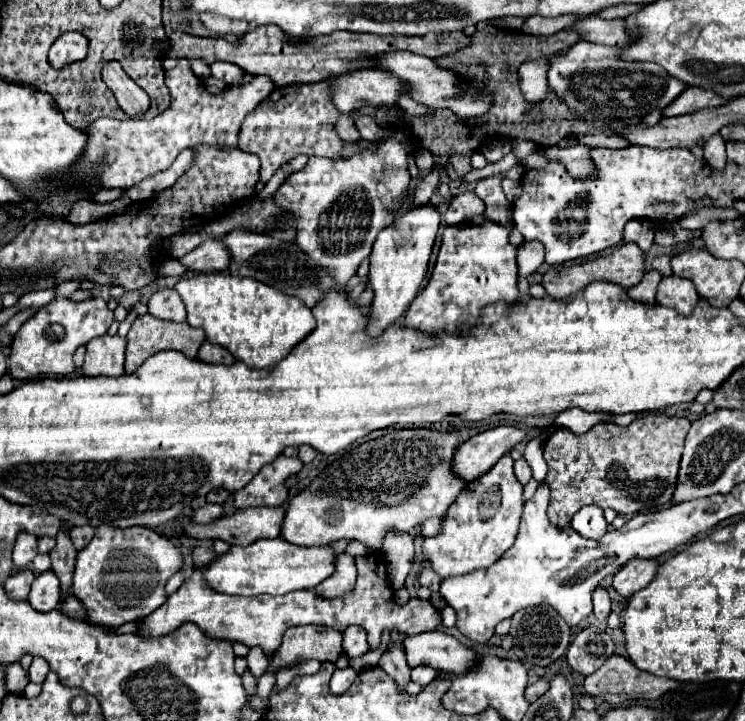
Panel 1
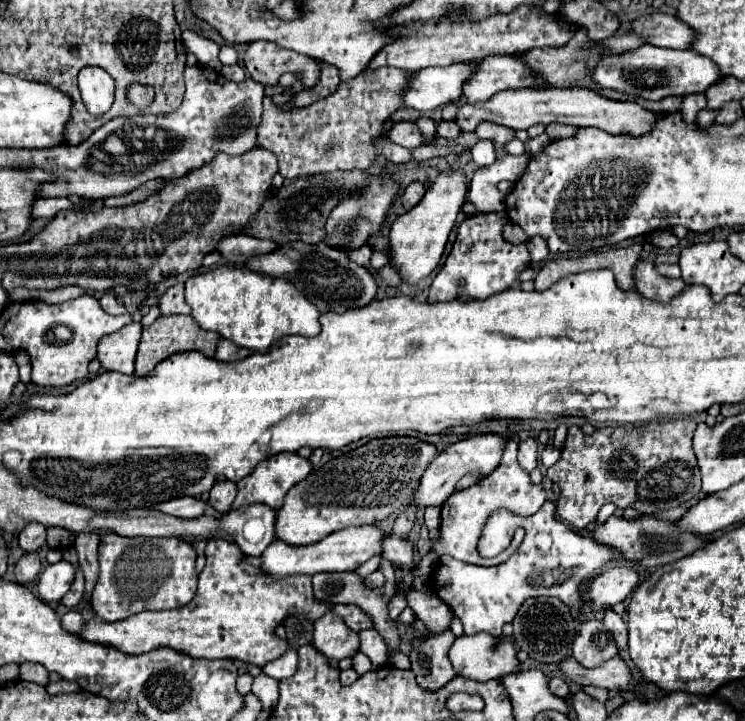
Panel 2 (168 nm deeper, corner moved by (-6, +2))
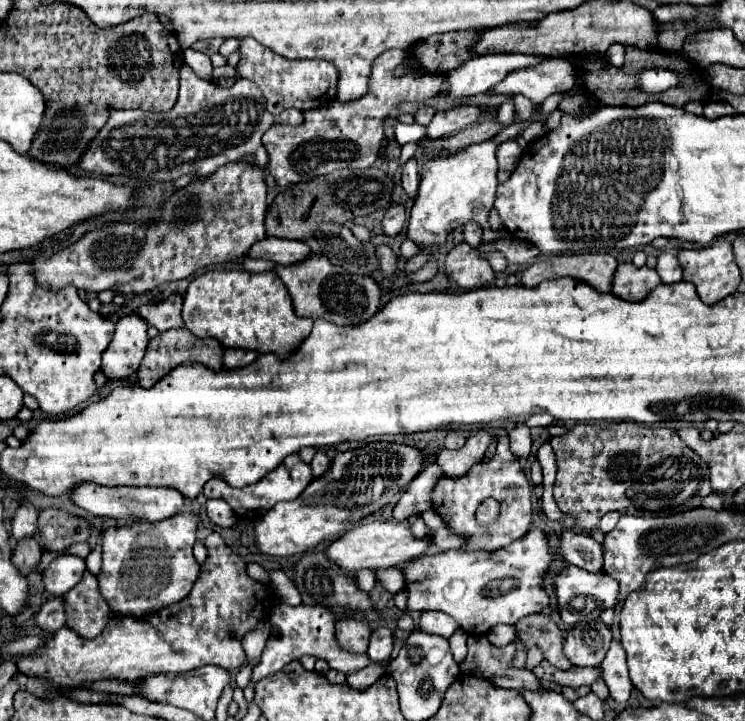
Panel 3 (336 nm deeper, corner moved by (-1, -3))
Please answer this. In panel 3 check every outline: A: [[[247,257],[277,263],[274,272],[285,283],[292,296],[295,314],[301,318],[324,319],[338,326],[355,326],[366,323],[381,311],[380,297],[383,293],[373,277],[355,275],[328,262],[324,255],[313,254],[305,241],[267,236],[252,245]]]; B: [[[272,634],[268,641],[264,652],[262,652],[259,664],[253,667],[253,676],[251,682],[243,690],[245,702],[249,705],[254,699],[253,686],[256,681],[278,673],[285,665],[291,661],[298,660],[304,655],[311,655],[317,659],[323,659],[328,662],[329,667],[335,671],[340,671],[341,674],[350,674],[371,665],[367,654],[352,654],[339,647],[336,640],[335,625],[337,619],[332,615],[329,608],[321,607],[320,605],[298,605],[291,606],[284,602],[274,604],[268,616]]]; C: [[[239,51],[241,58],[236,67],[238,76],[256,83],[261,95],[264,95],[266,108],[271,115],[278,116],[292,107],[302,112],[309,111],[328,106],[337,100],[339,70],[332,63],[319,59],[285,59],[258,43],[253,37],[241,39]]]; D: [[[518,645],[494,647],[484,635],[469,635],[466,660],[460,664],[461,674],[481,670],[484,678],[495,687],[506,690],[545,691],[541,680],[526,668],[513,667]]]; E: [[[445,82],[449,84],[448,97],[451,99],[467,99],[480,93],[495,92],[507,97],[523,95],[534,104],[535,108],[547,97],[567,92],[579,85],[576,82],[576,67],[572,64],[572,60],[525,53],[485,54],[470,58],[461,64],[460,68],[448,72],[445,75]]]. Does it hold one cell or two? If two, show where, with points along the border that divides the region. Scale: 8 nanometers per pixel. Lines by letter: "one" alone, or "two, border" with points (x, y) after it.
A: two, border (313, 254), (310, 254), (300, 262), (290, 265), (277, 265)
B: one
C: one
D: one
E: two, border (549, 58), (533, 66), (512, 70), (492, 91)

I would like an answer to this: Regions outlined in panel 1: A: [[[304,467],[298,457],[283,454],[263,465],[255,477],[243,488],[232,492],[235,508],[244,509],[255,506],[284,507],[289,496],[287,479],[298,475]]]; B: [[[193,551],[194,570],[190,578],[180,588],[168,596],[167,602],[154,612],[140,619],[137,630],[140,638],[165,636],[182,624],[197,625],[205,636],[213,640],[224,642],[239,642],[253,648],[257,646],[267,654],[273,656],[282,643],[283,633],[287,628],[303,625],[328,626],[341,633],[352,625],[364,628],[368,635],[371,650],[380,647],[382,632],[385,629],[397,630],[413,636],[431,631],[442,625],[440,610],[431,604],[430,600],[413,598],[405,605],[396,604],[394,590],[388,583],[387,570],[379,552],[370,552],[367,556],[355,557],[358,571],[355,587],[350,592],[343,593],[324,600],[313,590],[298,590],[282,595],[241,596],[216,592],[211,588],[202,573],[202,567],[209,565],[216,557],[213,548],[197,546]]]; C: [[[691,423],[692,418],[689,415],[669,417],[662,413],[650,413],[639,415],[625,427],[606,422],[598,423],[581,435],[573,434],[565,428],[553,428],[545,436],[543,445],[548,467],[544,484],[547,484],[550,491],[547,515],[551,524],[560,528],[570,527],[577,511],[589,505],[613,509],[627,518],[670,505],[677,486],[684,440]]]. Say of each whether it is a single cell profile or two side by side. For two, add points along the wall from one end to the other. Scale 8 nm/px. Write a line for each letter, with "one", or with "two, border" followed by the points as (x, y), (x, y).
A: one
B: one
C: one

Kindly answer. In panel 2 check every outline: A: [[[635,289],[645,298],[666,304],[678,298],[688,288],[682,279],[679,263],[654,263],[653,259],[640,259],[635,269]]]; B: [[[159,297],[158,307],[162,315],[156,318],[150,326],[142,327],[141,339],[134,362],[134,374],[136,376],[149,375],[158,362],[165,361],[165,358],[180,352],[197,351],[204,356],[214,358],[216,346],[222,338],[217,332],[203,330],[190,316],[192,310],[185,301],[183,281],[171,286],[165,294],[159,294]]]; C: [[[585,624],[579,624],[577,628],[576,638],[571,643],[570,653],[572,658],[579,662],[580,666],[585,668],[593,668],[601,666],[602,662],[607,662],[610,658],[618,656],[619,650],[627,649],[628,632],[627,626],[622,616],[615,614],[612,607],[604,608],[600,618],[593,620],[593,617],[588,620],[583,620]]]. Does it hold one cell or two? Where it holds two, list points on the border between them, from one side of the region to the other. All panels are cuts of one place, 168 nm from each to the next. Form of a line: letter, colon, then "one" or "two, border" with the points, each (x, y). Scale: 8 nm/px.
A: two, border (654, 263), (654, 269), (661, 275), (672, 278), (681, 277)
B: two, border (161, 315), (175, 314), (189, 315)
C: two, border (600, 617), (604, 626), (612, 634), (613, 640), (619, 649)

